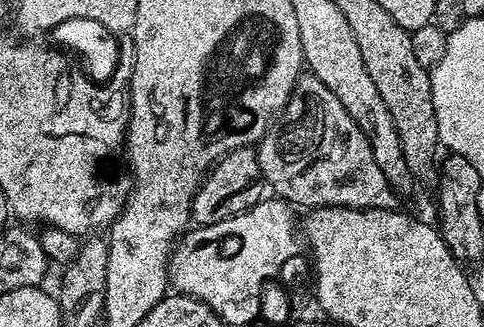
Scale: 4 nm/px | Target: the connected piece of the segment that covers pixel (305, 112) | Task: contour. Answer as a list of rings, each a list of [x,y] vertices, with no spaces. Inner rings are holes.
[[[310,72],[296,77],[287,105],[259,139],[257,153],[262,181],[268,182],[282,201],[296,207],[352,206],[358,210],[393,210],[400,205],[400,195],[385,180],[385,172],[381,172],[377,160],[373,160],[373,148],[369,148],[365,132],[361,132],[353,116],[341,108],[341,100],[337,100],[337,96]]]

